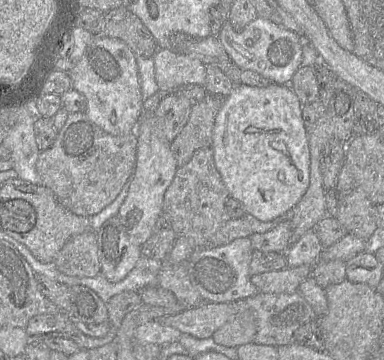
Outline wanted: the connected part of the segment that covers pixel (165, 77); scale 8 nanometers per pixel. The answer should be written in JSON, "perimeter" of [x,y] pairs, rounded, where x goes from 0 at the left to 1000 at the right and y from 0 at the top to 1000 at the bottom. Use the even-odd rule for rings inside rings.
{"perimeter":[[[414,133],[398,156],[406,228],[427,264],[464,253],[482,233],[534,236],[534,178],[516,161],[451,133]]]}

